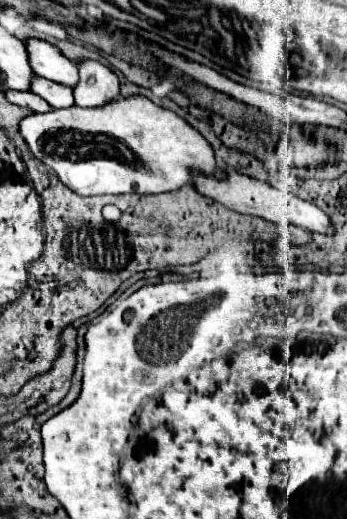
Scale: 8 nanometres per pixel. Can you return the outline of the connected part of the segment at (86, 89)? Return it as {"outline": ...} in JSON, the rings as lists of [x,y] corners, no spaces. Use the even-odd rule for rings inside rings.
{"outline":[[[97,60],[77,64],[79,82],[73,86],[77,106],[99,106],[119,96],[119,78]]]}

